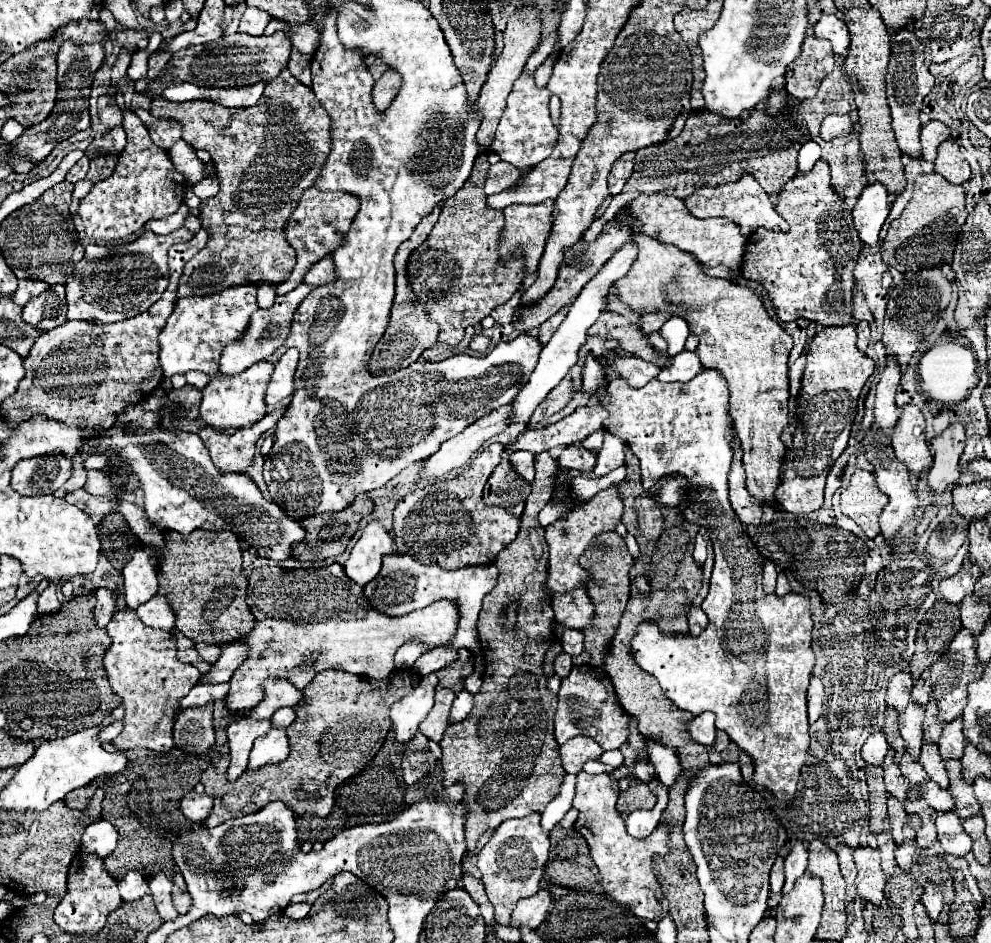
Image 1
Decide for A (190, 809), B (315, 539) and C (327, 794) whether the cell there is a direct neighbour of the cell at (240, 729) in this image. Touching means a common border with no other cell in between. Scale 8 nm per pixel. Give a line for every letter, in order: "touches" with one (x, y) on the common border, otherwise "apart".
A: apart
B: apart
C: touches (227, 769)

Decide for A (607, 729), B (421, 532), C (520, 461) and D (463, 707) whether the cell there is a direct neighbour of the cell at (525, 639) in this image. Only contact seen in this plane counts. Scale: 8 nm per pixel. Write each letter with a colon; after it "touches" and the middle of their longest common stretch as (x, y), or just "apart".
A: touches (553, 722)
B: touches (510, 542)
C: touches (534, 469)
D: touches (469, 713)

